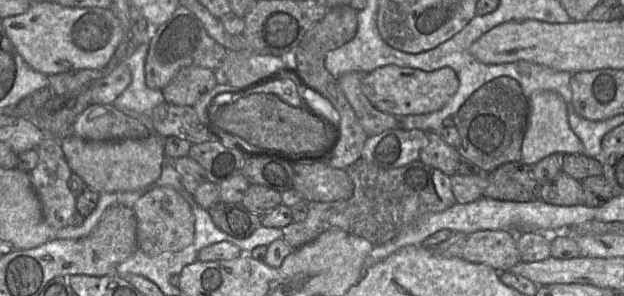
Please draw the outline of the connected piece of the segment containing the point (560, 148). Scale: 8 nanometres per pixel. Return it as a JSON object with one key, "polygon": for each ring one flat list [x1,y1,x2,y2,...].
{"polygon":[[553,91,533,94,530,98,529,123,522,143,520,162,533,166,550,154,583,154,583,150,582,141,570,128,563,98]]}

